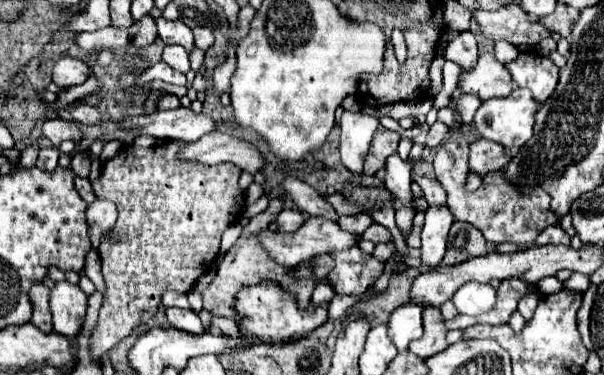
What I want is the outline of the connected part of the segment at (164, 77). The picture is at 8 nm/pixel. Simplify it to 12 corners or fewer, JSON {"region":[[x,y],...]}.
{"region":[[165,61],[149,67],[139,83],[161,79],[185,85],[185,75],[171,69]]}

